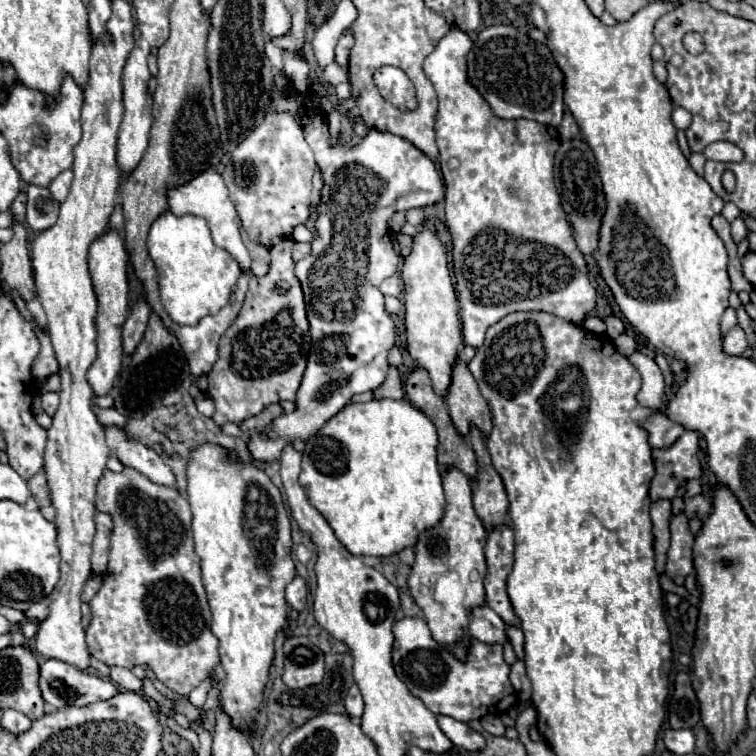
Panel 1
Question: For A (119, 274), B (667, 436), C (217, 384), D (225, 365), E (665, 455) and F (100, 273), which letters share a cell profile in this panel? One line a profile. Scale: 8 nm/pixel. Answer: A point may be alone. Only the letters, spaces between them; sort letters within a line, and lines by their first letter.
A F
B
C D
E

